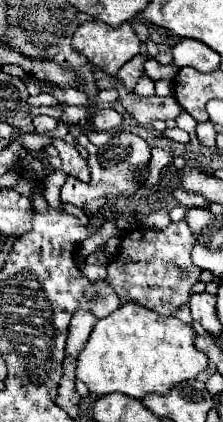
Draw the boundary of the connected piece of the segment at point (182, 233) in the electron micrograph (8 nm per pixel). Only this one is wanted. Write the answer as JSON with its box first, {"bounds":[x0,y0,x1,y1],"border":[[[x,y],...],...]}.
{"bounds":[107,222,201,316],"border":[[[171,222],[165,230],[135,228],[121,238],[119,252],[107,266],[107,282],[113,286],[121,302],[135,302],[163,316],[171,316],[175,308],[185,304],[191,288],[199,282],[201,270],[191,264],[195,236],[187,222]]]}

